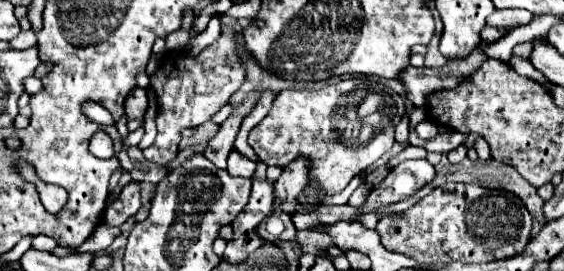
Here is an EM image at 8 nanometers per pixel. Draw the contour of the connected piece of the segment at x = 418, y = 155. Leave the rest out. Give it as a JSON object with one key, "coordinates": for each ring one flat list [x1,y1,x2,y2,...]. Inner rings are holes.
{"coordinates":[[408,145,398,155,392,157,388,161,388,168,393,168,399,165,399,163,410,159,424,159,427,156,427,151,422,147]]}

